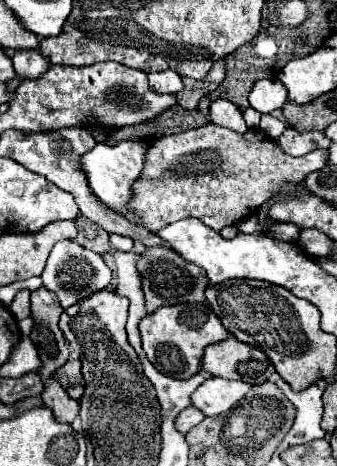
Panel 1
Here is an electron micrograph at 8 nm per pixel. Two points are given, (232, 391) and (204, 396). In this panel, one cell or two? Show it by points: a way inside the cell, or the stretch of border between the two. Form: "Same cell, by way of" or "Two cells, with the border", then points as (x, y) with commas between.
Same cell, by way of (218, 393)

